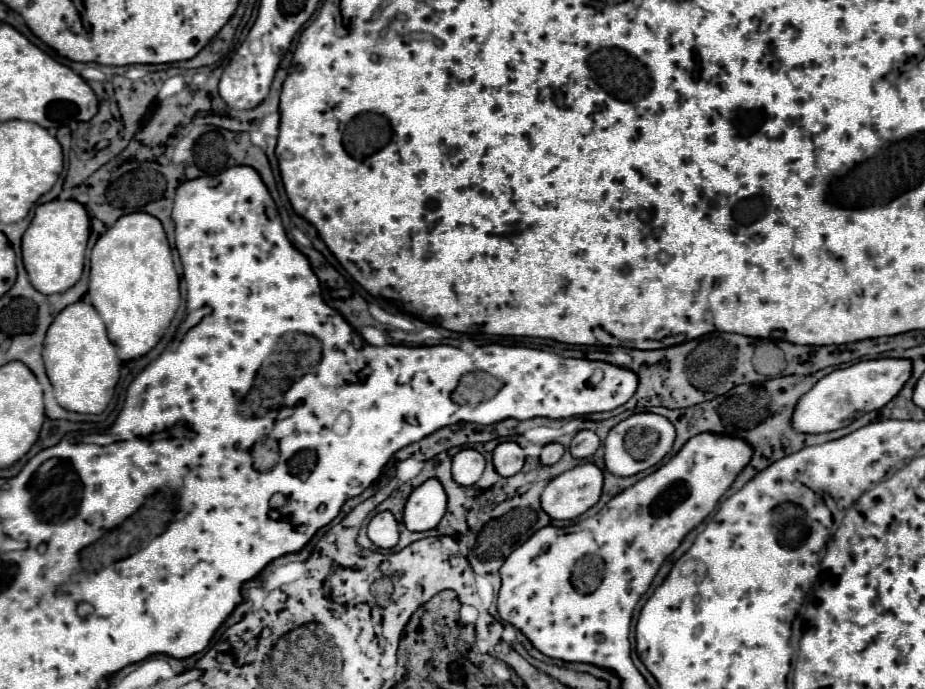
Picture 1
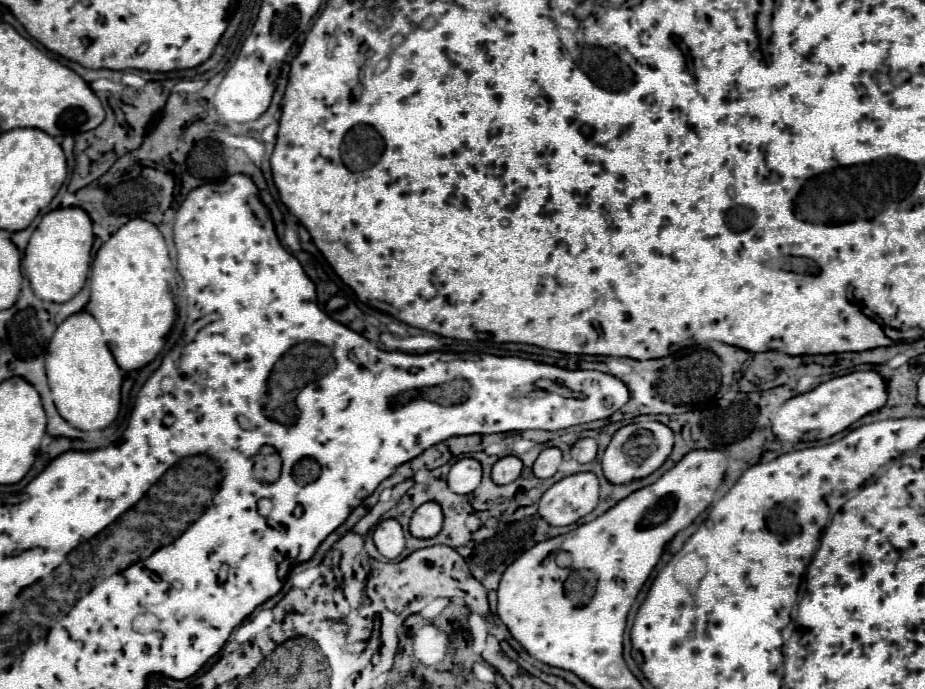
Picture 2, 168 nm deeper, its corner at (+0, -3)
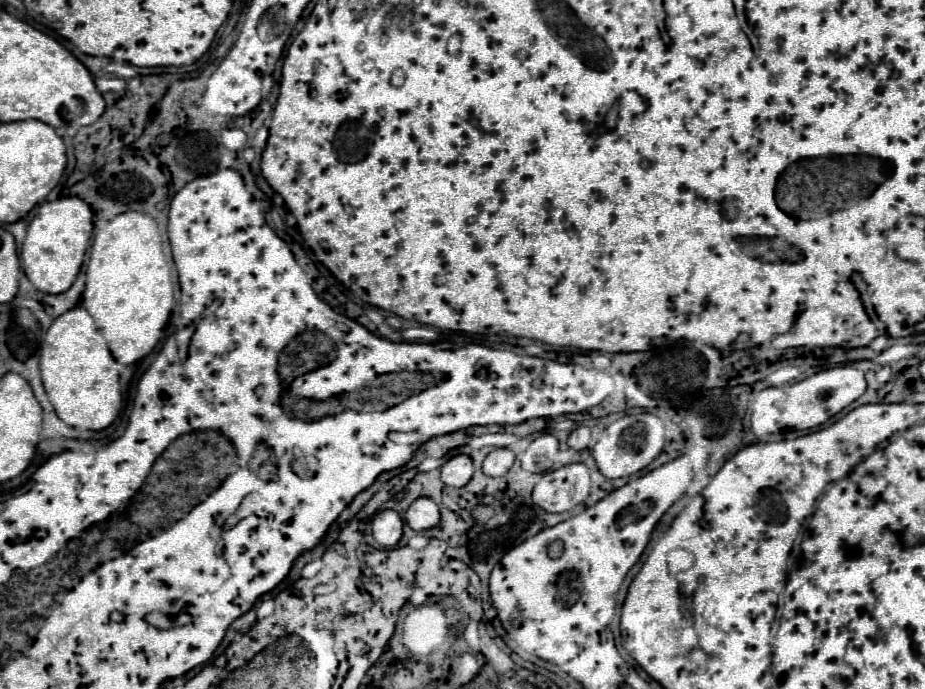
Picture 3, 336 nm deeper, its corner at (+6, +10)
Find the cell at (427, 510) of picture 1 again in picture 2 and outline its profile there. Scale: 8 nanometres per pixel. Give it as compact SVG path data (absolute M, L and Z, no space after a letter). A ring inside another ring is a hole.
M427 502L419 506L411 518L411 534L415 538L435 538L443 526L443 512L437 502Z

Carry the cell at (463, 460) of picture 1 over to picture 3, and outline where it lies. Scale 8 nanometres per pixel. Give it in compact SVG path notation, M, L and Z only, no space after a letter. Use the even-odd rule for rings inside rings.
M465 453L449 457L441 467L441 479L449 487L461 487L473 477L473 459Z

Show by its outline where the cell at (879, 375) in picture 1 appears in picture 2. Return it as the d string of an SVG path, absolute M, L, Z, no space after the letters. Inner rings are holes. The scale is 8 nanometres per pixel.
M873 370L851 372L847 376L839 376L819 384L815 390L799 394L777 406L771 414L771 430L781 442L803 442L803 440L825 440L831 438L861 416L883 408L887 402L887 386L881 374Z

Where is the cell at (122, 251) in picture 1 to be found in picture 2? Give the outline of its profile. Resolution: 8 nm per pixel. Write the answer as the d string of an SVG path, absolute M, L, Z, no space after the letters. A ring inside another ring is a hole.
M133 218L121 226L97 250L91 266L91 288L89 275L85 286L89 286L90 291L87 312L101 326L103 338L119 368L131 372L155 360L177 317L175 296L171 292L175 272L157 226L141 218Z

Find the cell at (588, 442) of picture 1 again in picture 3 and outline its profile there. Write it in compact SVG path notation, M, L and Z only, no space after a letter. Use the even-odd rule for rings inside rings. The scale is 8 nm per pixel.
M579 425L577 429L571 431L571 435L569 435L569 445L571 445L573 449L585 449L587 443L589 443L589 439L591 439L589 429L587 429L585 425Z

